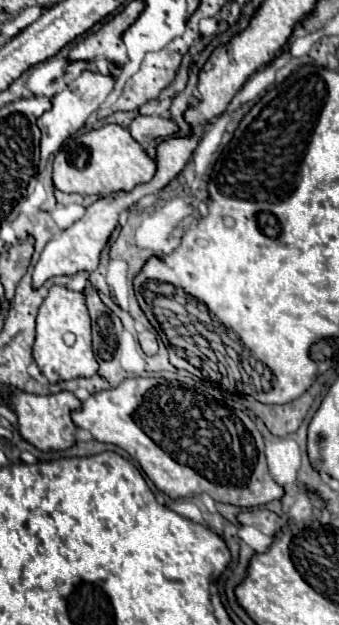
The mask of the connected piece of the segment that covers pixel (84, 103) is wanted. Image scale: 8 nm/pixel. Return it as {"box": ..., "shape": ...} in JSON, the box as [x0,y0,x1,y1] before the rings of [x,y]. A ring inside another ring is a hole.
{"box":[37,70,115,170],"shape":[[[85,70],[79,78],[69,82],[57,96],[51,98],[51,108],[37,120],[37,126],[41,130],[41,166],[39,166],[39,170],[43,170],[47,164],[47,158],[53,152],[57,152],[61,148],[61,144],[85,124],[89,114],[95,112],[103,104],[103,100],[113,90],[113,84],[115,84],[115,80],[111,76],[99,76],[99,72]]]}

